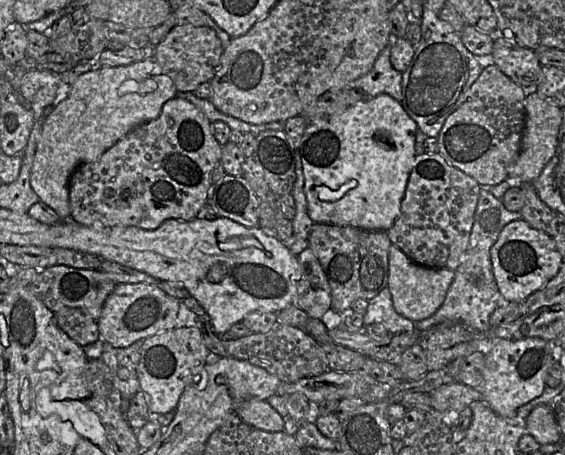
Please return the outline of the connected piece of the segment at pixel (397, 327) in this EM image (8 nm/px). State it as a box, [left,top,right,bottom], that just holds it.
[363,287,426,340]

